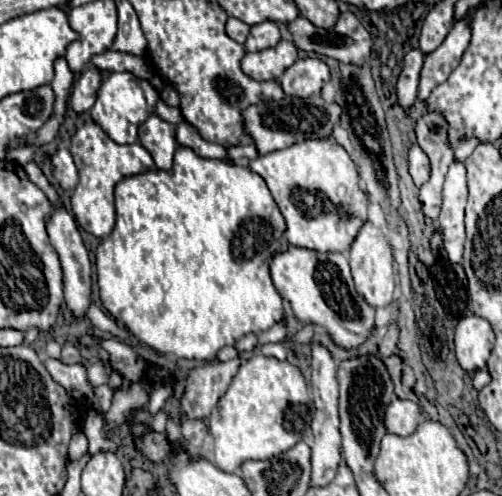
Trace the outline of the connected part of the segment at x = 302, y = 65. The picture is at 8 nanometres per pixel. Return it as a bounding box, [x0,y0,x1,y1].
[280,58,330,98]

